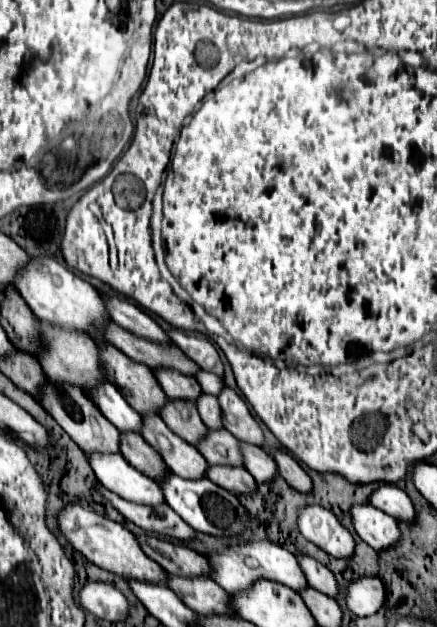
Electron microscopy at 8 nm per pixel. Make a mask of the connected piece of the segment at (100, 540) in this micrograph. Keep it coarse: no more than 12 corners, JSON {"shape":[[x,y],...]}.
{"shape":[[78,504],[60,532],[90,562],[128,580],[162,584],[166,570],[122,524]]}

